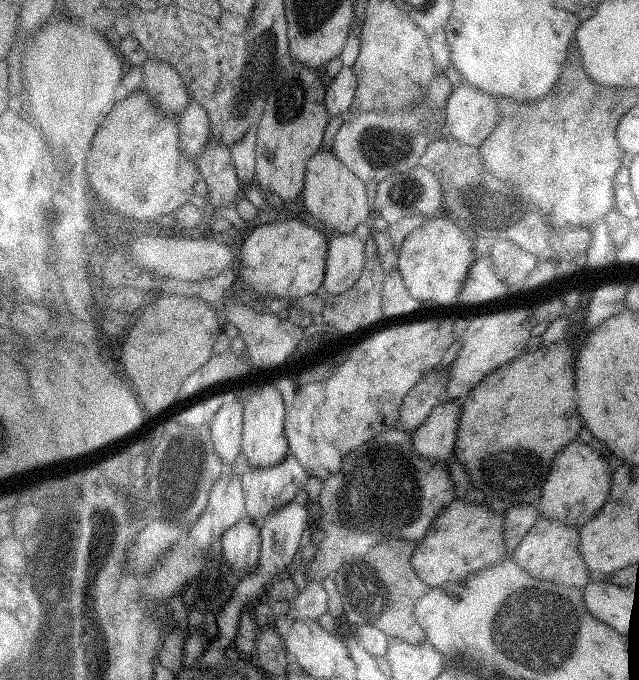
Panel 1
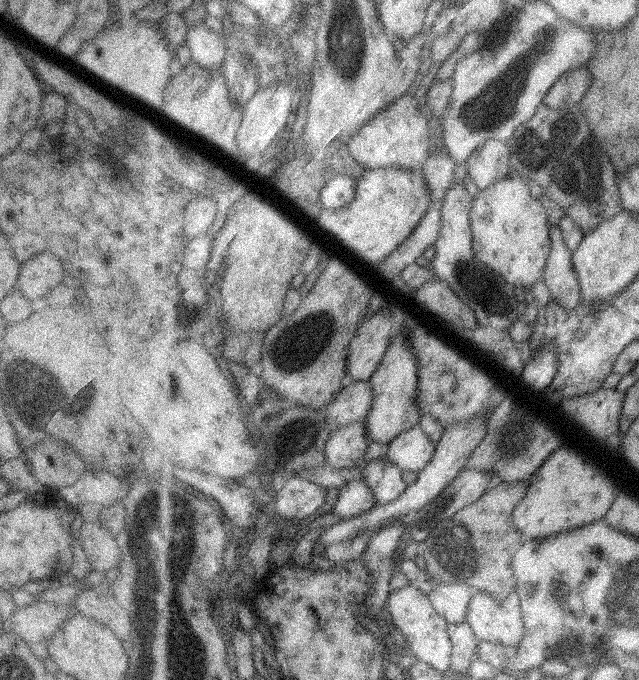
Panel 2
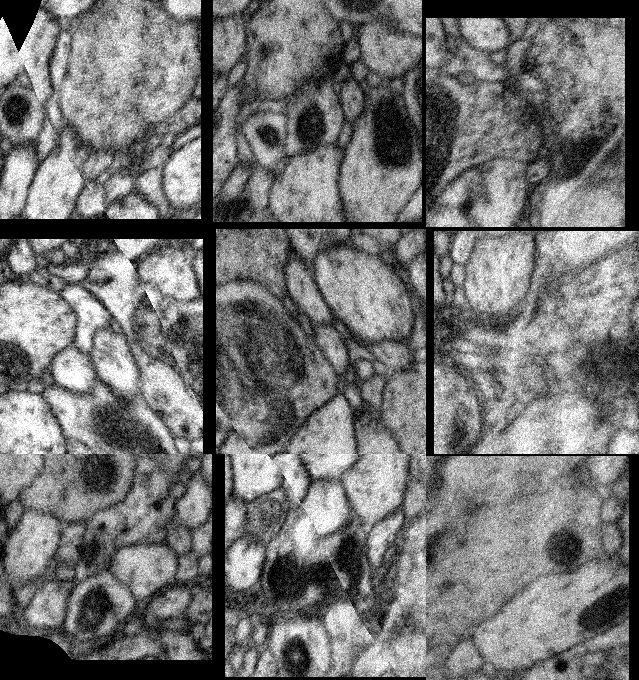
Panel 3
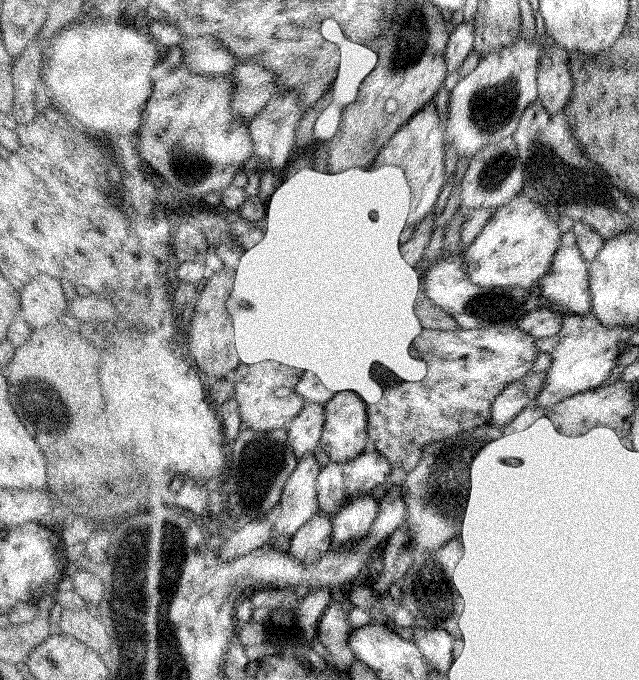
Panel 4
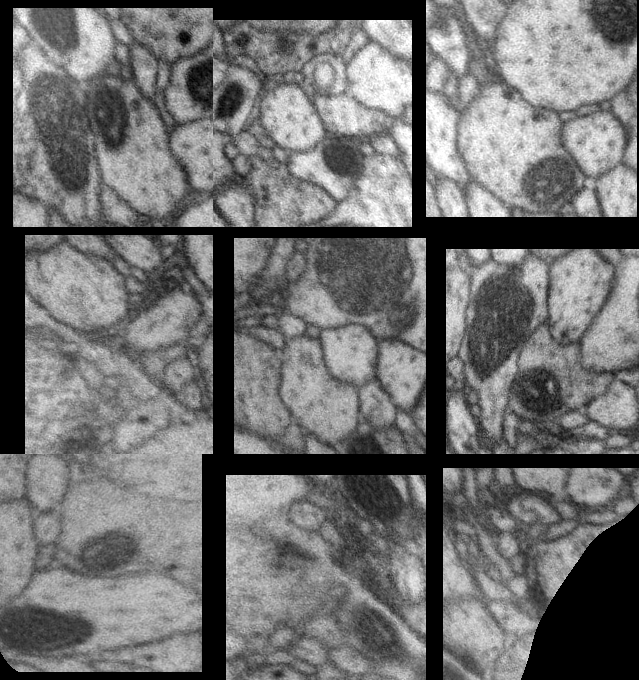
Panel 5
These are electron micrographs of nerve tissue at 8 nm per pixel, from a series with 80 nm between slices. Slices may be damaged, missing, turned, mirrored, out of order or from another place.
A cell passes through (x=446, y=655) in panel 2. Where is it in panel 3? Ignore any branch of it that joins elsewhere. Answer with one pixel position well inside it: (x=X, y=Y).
(x=145, y=568)

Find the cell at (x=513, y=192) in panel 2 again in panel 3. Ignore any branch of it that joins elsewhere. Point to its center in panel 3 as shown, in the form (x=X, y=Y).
(x=191, y=170)

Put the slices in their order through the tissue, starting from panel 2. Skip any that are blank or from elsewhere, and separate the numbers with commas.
2, 4, 1, 5, 3

